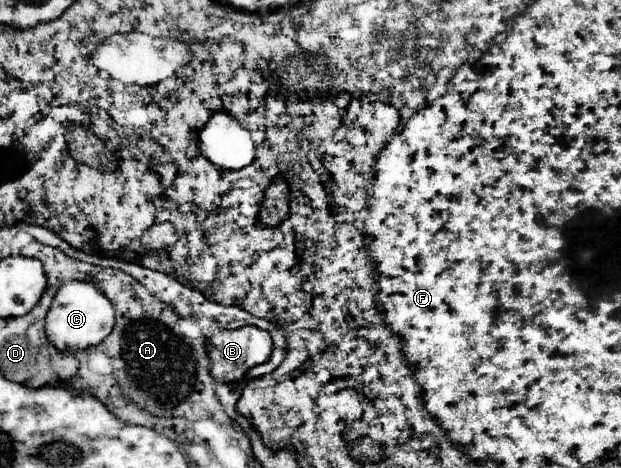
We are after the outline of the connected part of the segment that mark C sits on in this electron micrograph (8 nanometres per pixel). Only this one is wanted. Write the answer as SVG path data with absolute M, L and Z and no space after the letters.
M69 281L59 287L45 319L45 331L49 343L55 349L61 349L61 353L75 353L77 349L97 347L113 331L113 325L115 325L115 311L107 301L107 297L93 283L81 283L81 281Z

